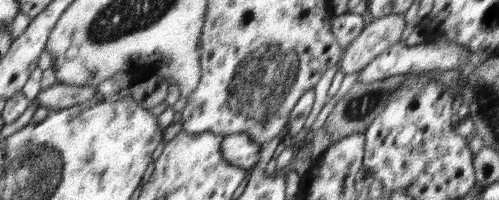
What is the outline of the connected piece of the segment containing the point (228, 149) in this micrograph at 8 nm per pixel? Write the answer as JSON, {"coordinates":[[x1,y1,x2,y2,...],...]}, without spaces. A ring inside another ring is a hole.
{"coordinates":[[245,132,226,135,222,141,222,157,241,169,253,167,260,158,262,146,248,138]]}

